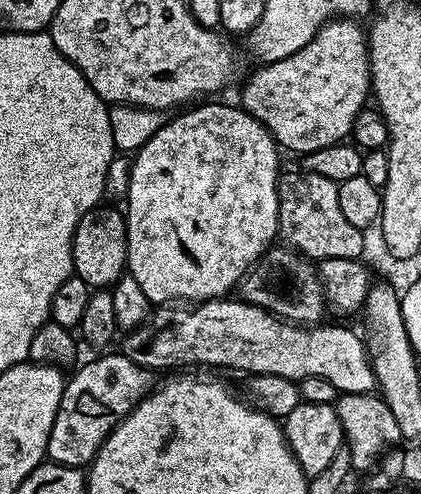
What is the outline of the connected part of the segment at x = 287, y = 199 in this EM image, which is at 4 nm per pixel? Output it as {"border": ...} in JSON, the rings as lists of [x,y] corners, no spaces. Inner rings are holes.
{"border":[[[305,171],[283,172],[278,179],[278,237],[289,248],[321,263],[328,259],[359,260],[366,249],[363,230],[348,223],[340,211],[339,182]]]}

